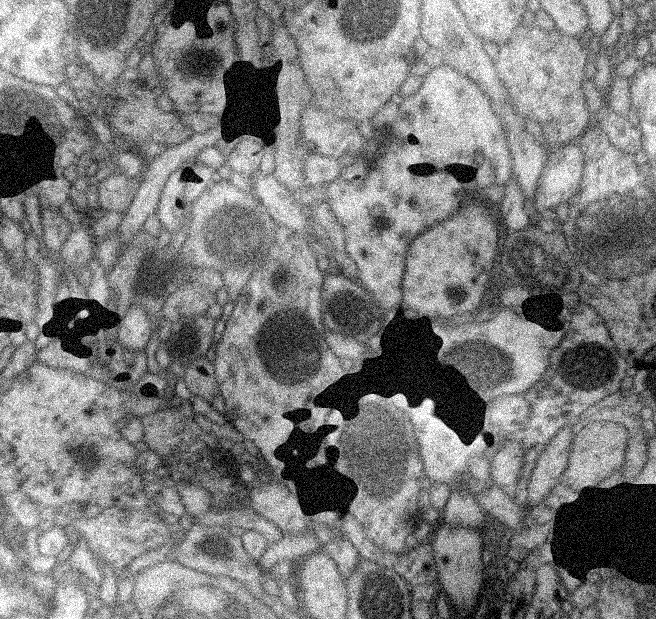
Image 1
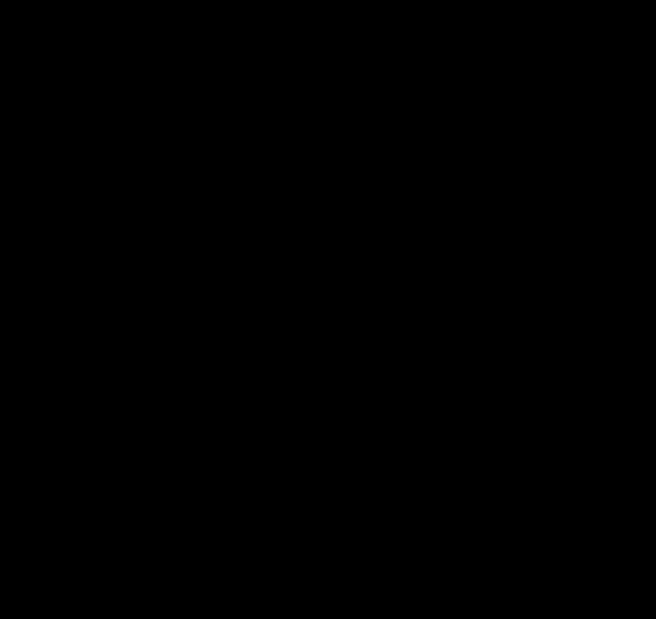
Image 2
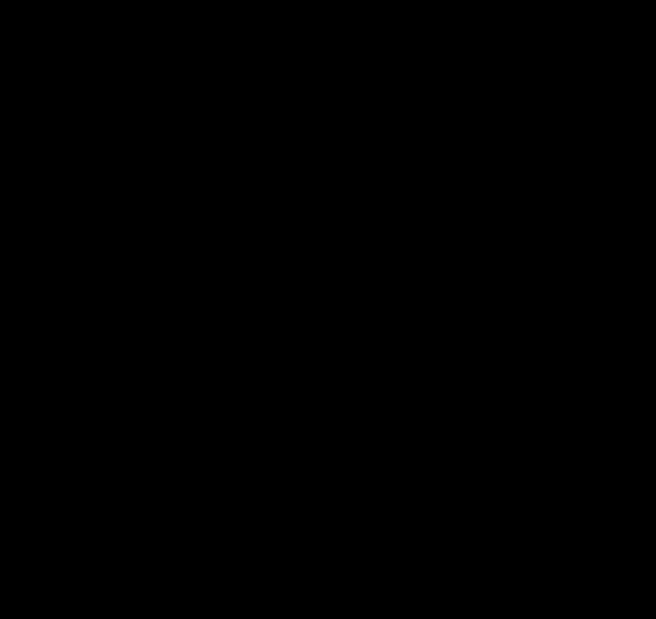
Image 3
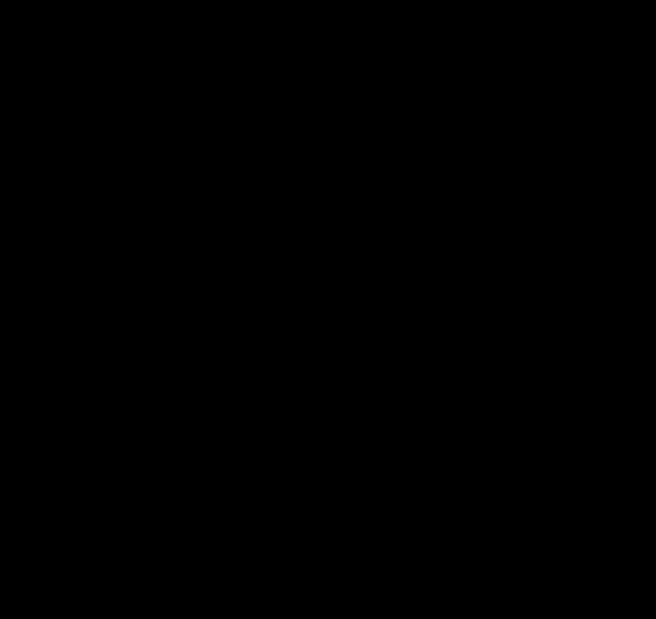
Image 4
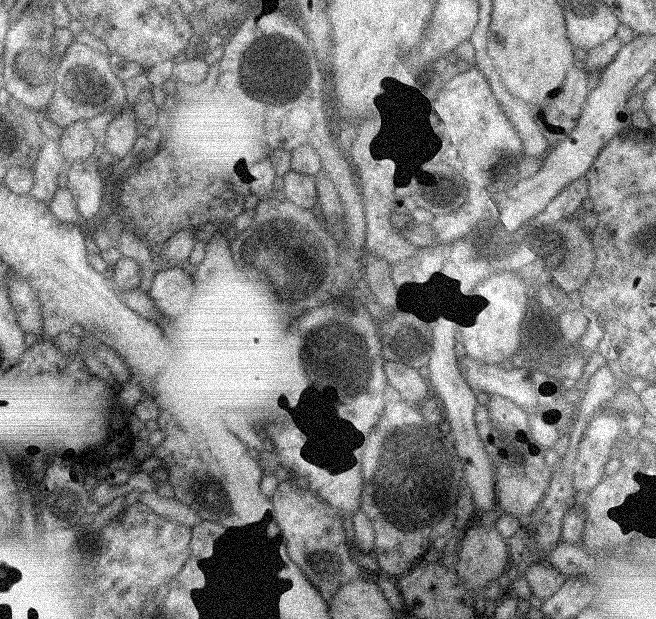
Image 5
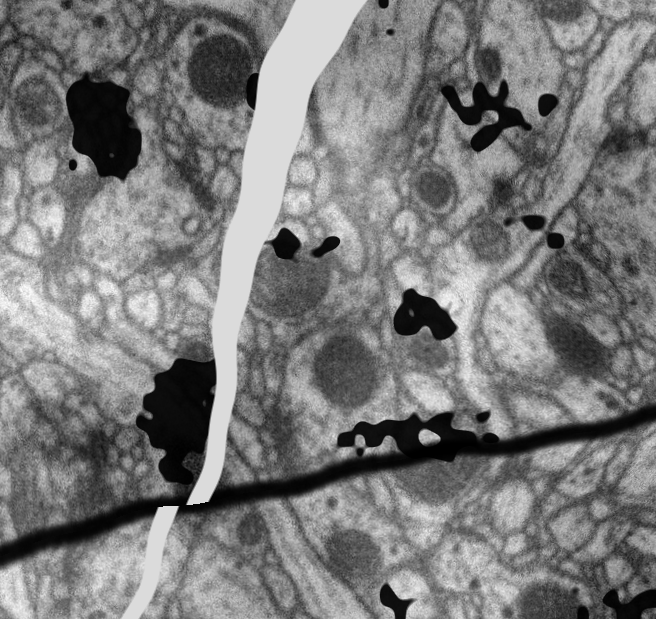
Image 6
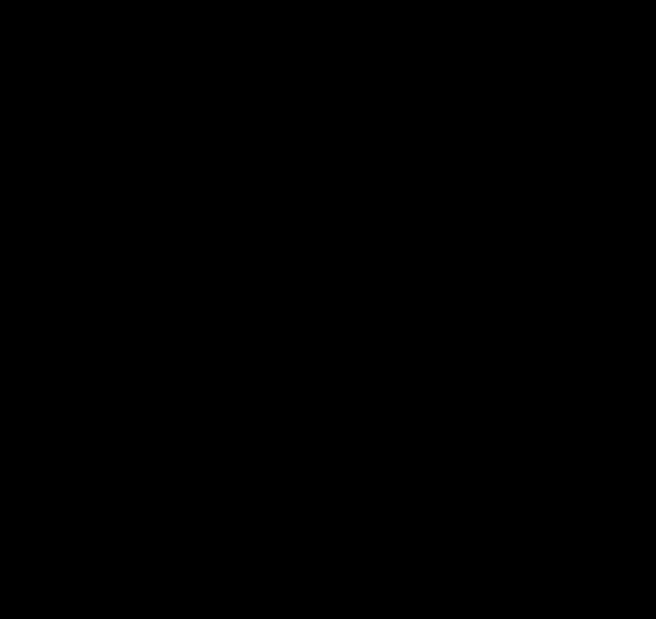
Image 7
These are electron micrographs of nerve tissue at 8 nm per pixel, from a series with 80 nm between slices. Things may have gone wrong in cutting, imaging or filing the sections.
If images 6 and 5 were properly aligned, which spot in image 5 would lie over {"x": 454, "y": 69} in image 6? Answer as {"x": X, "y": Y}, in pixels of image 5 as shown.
{"x": 461, "y": 46}

